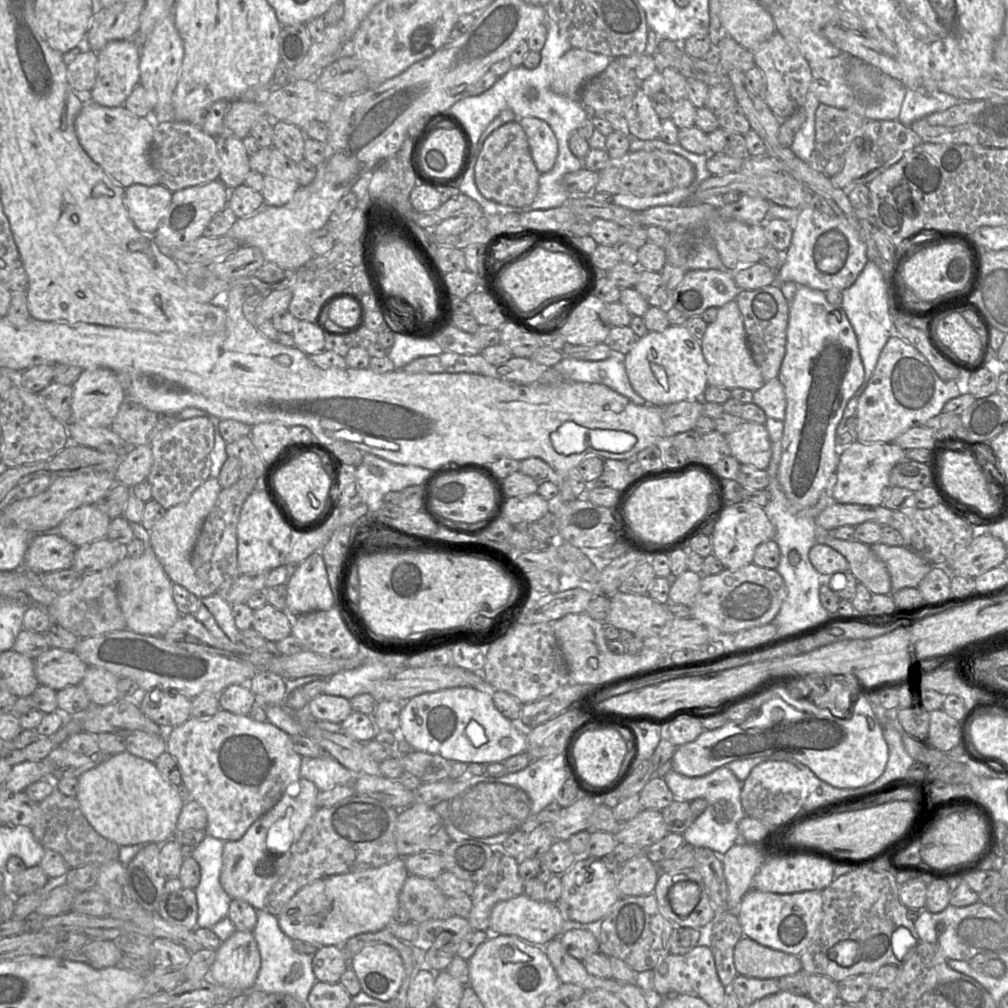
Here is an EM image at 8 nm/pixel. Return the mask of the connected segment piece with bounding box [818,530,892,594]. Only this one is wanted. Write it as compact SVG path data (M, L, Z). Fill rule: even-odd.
M819 530L818 543L824 543L841 553L849 564L849 571L872 594L892 593L890 574L884 562L871 546L859 541L845 541Z

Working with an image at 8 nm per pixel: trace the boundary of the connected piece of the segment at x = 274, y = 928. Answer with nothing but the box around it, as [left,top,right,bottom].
[252,909,317,1006]

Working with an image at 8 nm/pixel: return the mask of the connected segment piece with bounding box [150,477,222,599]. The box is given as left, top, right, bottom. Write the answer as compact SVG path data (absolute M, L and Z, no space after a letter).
M208 478L186 501L166 510L162 519L150 531L152 549L169 579L199 599L213 595L215 588L197 577L191 564L191 555L203 523L213 508L221 489L218 478Z

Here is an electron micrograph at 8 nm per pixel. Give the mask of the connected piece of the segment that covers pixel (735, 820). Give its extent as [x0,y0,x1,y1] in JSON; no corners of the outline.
[663,766,746,857]

